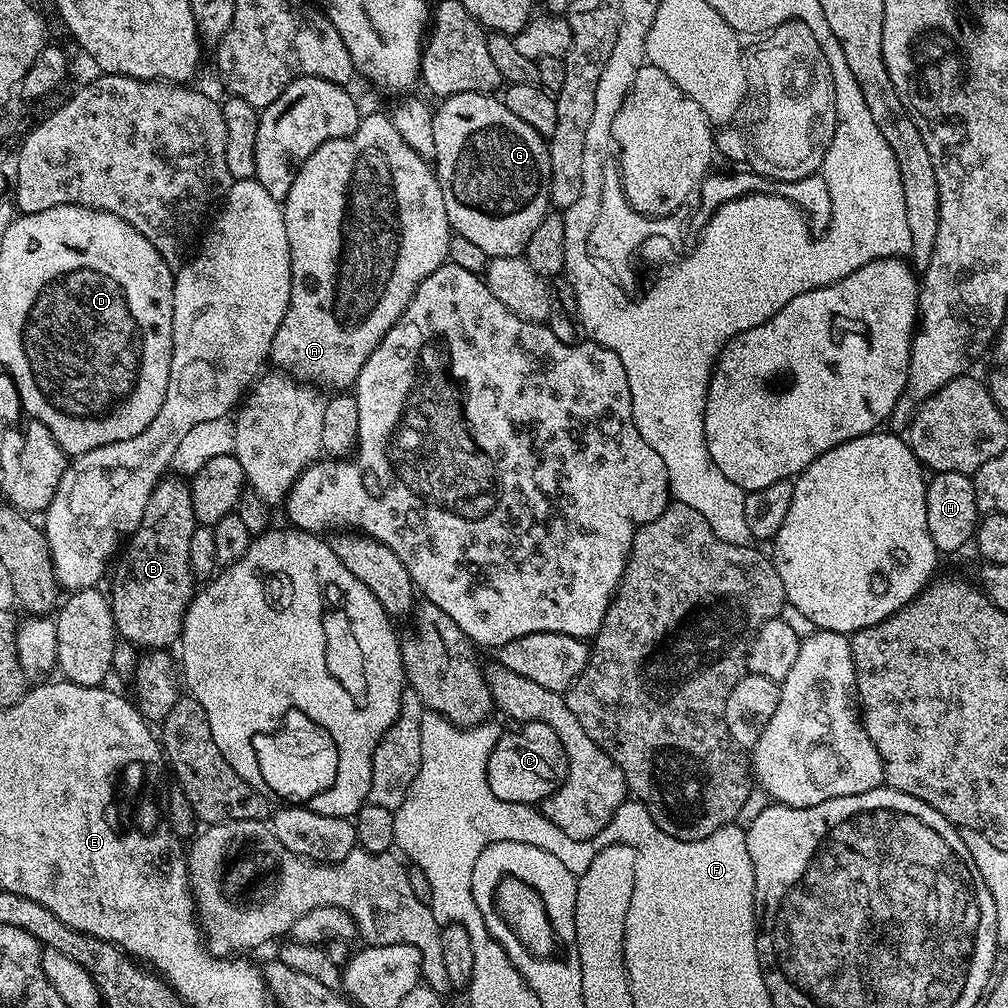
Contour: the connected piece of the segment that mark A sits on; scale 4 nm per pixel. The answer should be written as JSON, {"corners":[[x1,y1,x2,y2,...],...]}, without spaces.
{"corners":[[376,112,373,116,365,115,360,121,358,130,354,130,354,134,322,142,322,146,318,146,318,150,314,150,314,154,310,154,310,158,302,162,294,178,294,186,290,186,290,194,286,194,282,207,286,222,286,238,290,242,290,306,286,310,286,318,282,318,278,326,278,334,274,334,271,363,279,371,287,372,301,382,309,382,324,390,351,389,362,366,366,366,366,358,374,354,378,342,386,338,390,326,394,326,394,322,402,318,418,286,448,260,448,247,454,233,446,218,446,198,442,198,442,186,438,182,433,165,415,153,398,134,398,130,392,125,391,115,383,116,382,113]]}

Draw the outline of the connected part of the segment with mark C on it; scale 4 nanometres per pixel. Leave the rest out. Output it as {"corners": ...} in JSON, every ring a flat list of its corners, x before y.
{"corners":[[533,722,513,729,513,732,505,731,501,735,500,741,496,743,496,749,488,755,488,785,498,798,506,802,536,806,547,801,549,796,560,789,562,782,568,777,568,759,562,750,562,742,558,742,558,734,554,734,550,726,542,722]]}

